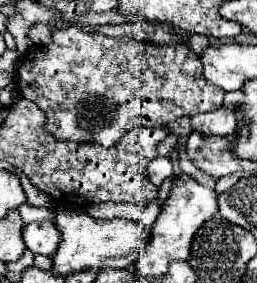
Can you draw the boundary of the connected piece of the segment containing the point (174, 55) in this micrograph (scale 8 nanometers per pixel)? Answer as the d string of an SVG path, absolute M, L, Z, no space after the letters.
M77 26L53 32L49 46L39 46L25 60L17 72L19 94L47 114L47 132L59 140L97 142L105 148L135 126L163 126L181 116L195 116L223 106L223 90L209 86L203 78L203 66L187 44L171 46L143 46L139 42L115 42L103 34L87 34Z

